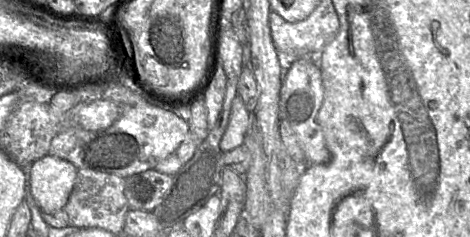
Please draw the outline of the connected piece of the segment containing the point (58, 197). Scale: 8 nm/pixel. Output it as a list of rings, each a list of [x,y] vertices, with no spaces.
[[[52,154],[32,164],[30,192],[42,213],[64,209],[73,190],[77,171],[71,162]]]

